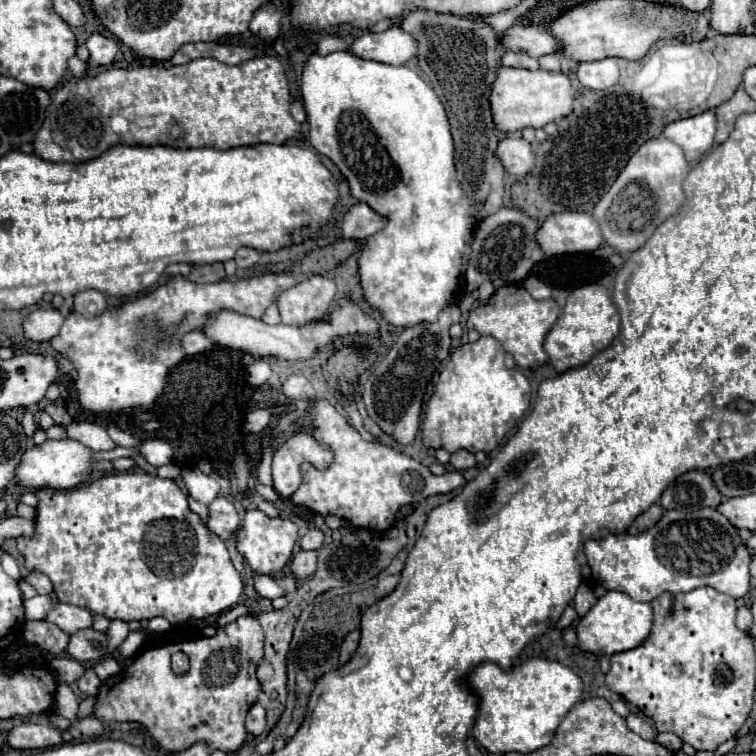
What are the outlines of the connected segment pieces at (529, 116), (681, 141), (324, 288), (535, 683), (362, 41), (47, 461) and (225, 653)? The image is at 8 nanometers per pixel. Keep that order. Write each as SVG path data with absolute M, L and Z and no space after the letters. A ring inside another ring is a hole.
M501 67L497 69L497 77L491 89L491 109L493 109L493 123L503 133L521 131L525 127L545 127L549 121L563 119L573 109L573 99L577 97L579 89L571 87L571 81L565 73L547 73L547 71L527 71L527 69L513 69Z
M713 111L673 121L663 129L663 137L669 137L673 143L681 145L685 159L689 163L697 163L713 147L713 135L715 135Z
M313 275L283 291L277 299L281 323L305 325L313 319L323 319L335 301L335 281L323 275Z
M529 659L511 667L509 671L501 669L495 663L483 663L469 673L469 687L479 693L479 715L473 725L473 737L491 753L533 753L549 745L561 719L583 697L583 681L569 667L547 659Z
M395 25L383 33L367 33L357 37L351 45L351 51L363 59L373 59L389 65L405 65L417 55L417 41L411 33Z
M63 437L57 441L47 439L43 445L29 447L23 453L23 459L17 465L15 473L21 485L35 491L37 489L73 489L89 477L93 463L95 463L95 451L85 447L83 443L69 437Z
M243 615L233 623L219 627L215 637L205 637L197 641L183 641L177 645L165 645L147 649L119 675L103 681L97 703L95 717L101 721L119 721L119 723L139 723L151 739L163 747L165 751L185 751L193 743L205 743L211 751L221 749L225 753L237 751L245 741L245 715L249 707L257 701L259 681L255 677L255 669L263 657L263 631L259 621L253 615ZM175 651L183 651L191 659L191 669L187 675L175 675L171 671L171 655Z

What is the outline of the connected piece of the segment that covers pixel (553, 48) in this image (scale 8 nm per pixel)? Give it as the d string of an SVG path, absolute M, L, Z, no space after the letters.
M513 25L499 35L499 43L503 49L515 51L515 53L523 51L531 57L541 57L545 53L559 53L559 43L547 31L547 27Z

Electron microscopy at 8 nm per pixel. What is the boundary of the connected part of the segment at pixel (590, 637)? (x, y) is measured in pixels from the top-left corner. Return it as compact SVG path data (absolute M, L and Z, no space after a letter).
M609 591L603 595L589 613L577 623L577 647L593 655L613 655L619 651L635 649L641 645L651 631L653 609L649 603L639 603L619 591Z

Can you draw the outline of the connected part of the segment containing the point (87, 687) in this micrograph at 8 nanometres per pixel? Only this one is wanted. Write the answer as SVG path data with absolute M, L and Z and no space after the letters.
M93 667L85 669L85 673L83 673L83 675L79 677L79 681L77 681L77 687L79 687L79 691L83 691L83 695L95 695L97 689L99 689L99 685L101 685L101 681L99 681L99 677L95 675Z

